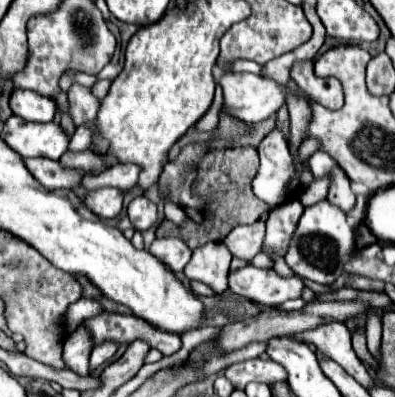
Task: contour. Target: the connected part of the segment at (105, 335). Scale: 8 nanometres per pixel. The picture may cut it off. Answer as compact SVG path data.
M100 312L94 318L82 322L82 326L90 332L92 346L100 346L104 342L116 344L132 344L134 340L146 342L150 348L160 350L164 356L170 356L180 350L180 336L162 332L156 326L148 324L142 318L118 314L118 312Z

